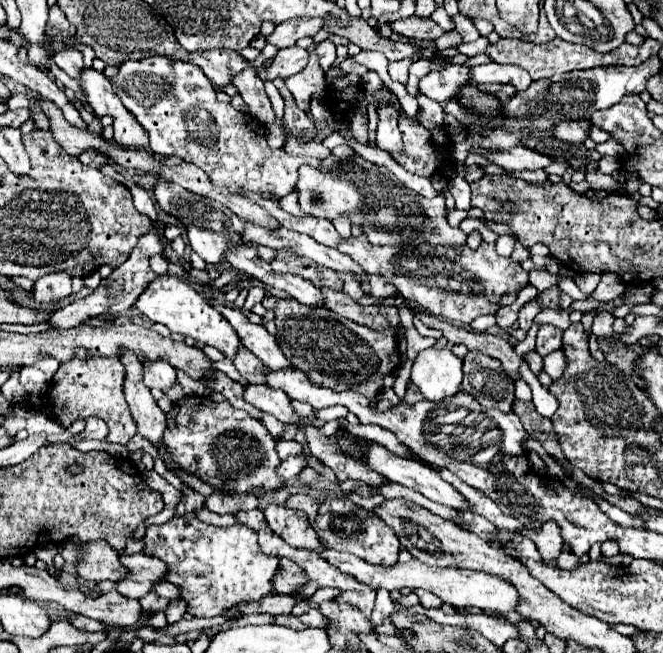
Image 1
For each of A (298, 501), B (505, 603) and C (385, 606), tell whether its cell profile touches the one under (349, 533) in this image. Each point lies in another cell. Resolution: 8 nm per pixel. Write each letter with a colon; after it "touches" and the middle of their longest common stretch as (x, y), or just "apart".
A: touches (317, 512)
B: touches (361, 558)
C: apart

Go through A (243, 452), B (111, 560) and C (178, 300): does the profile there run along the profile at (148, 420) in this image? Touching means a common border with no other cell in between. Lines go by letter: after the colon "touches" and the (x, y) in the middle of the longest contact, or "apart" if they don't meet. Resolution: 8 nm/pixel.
A: touches (163, 435)
B: apart
C: apart

